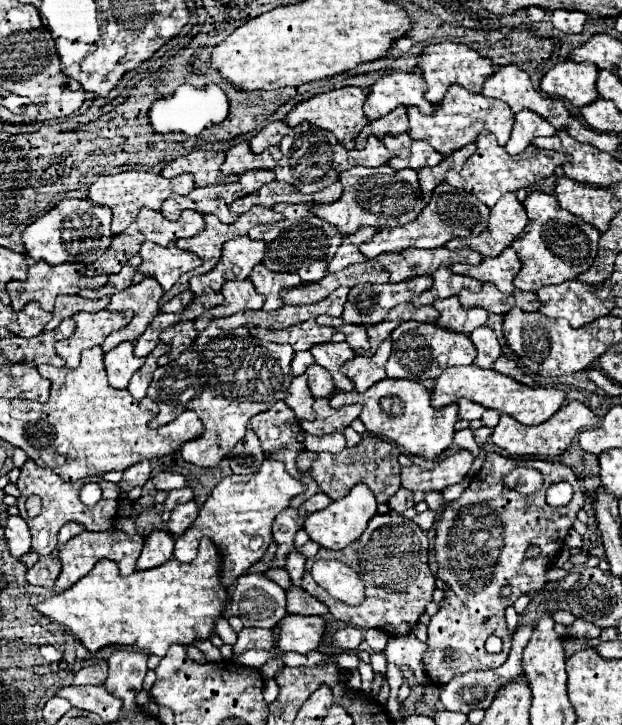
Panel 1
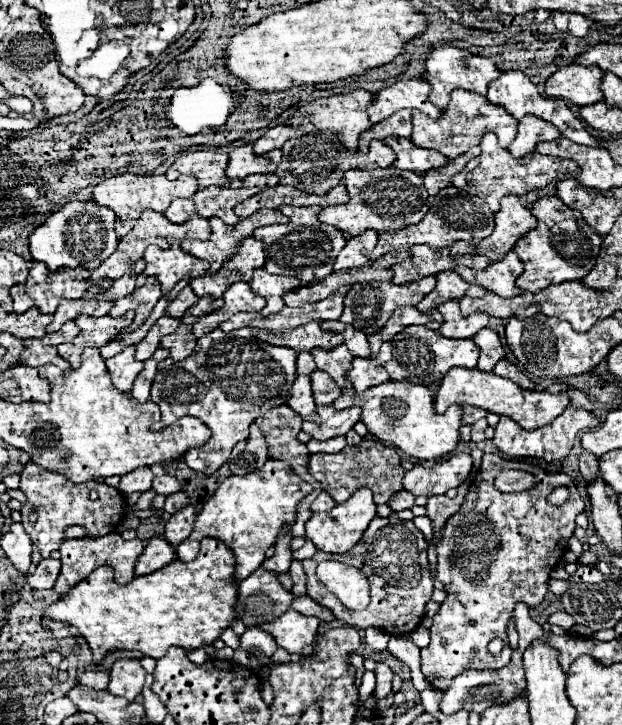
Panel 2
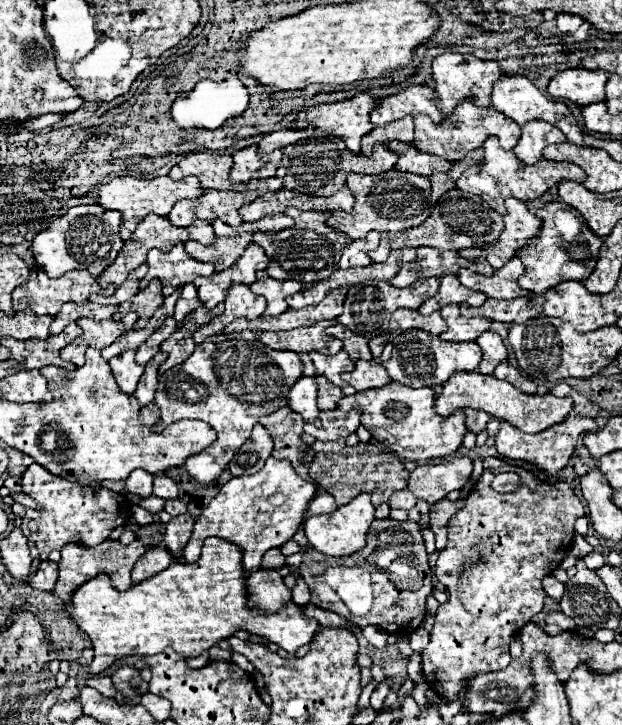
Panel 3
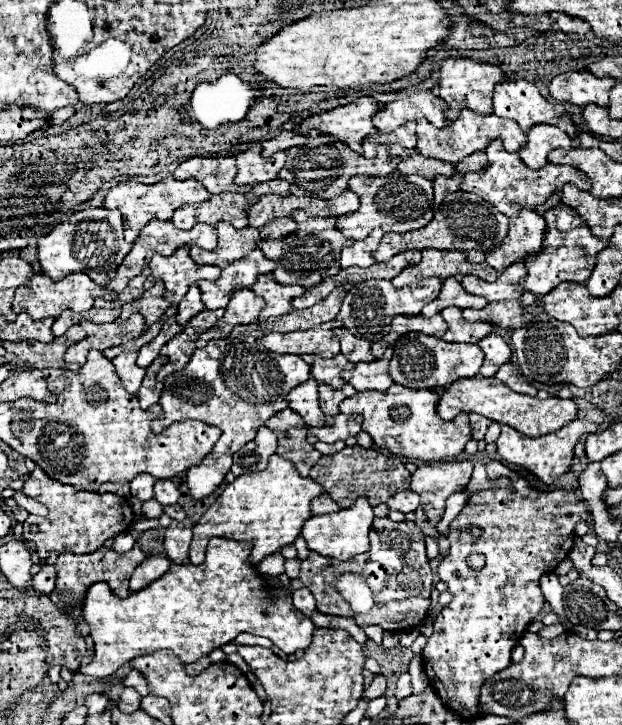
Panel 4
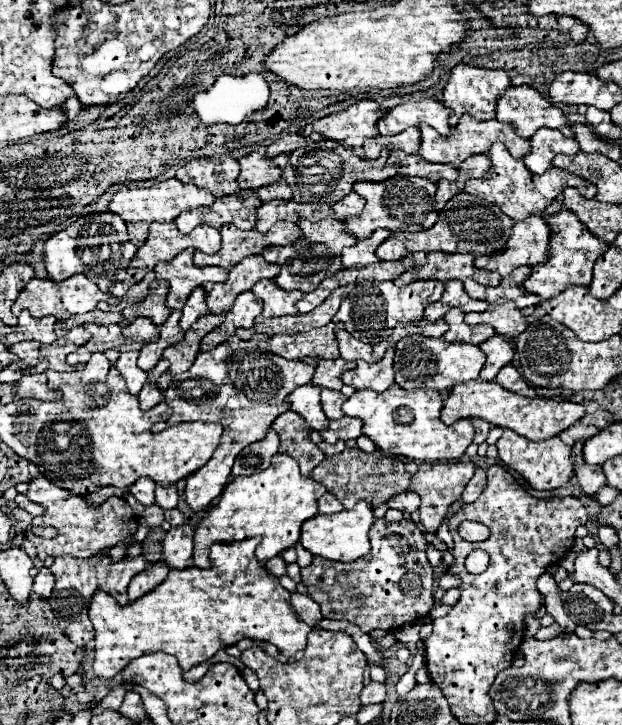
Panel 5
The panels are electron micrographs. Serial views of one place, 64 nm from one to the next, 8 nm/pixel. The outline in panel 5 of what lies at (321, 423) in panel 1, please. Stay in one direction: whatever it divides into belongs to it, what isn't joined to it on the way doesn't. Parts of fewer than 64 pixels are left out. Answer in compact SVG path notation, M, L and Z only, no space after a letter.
M342 416L340 420L330 420L330 426L320 432L322 440L328 444L334 444L338 440L348 440L348 438L358 438L362 434L362 420L350 418L350 416Z

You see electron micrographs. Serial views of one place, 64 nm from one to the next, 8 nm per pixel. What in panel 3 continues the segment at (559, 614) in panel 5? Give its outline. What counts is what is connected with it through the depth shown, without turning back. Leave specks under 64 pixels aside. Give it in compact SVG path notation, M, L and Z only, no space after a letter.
M546 576L544 582L542 582L542 586L544 586L544 590L546 590L546 594L550 598L554 598L554 600L560 602L560 598L564 594L564 584L562 582L558 582L554 576Z

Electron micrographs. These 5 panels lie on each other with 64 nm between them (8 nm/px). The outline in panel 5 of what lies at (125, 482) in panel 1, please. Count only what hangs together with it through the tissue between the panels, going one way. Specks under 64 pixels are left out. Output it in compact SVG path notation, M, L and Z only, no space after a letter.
M140 478L140 480L136 480L136 484L132 484L128 490L130 490L130 494L140 502L140 504L144 504L144 506L150 506L150 504L154 504L154 480L150 480L150 478Z

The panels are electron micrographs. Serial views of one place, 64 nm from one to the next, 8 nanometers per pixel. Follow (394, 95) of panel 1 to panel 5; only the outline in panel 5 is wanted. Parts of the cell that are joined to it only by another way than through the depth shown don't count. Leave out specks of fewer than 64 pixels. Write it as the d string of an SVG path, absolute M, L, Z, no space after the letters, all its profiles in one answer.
M416 98L402 102L394 108L390 108L380 120L378 120L378 132L382 136L392 136L396 132L402 132L408 126L428 124L436 128L442 136L448 136L450 124L448 124L448 108L434 98Z

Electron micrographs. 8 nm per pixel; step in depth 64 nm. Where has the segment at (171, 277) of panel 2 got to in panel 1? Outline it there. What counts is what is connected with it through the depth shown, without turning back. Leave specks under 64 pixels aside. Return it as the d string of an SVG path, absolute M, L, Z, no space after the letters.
M144 242L138 254L142 258L142 264L138 266L138 272L134 274L132 282L136 284L144 276L152 276L160 282L164 292L168 292L184 272L202 264L202 260L194 252L180 250L174 244L162 248L154 242Z

